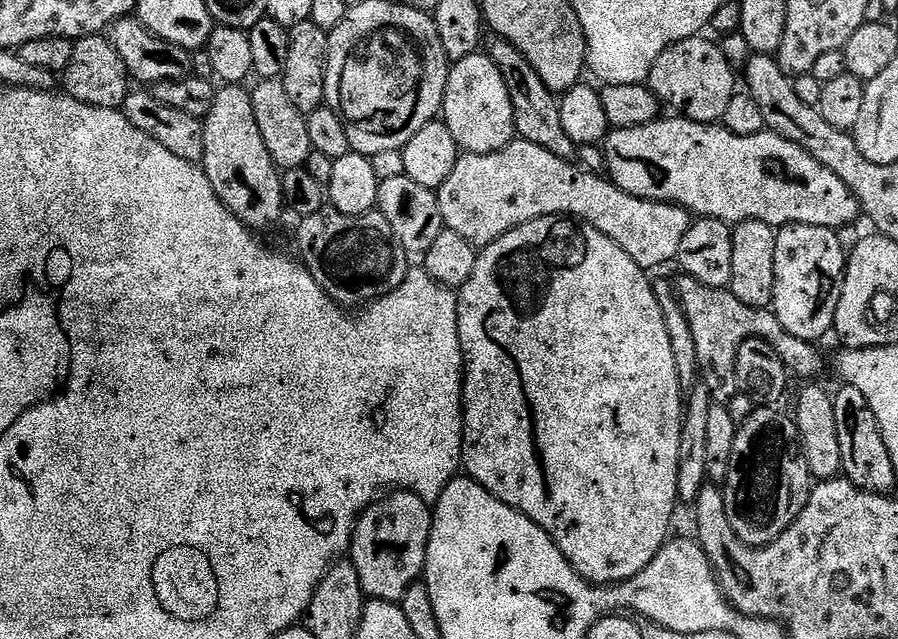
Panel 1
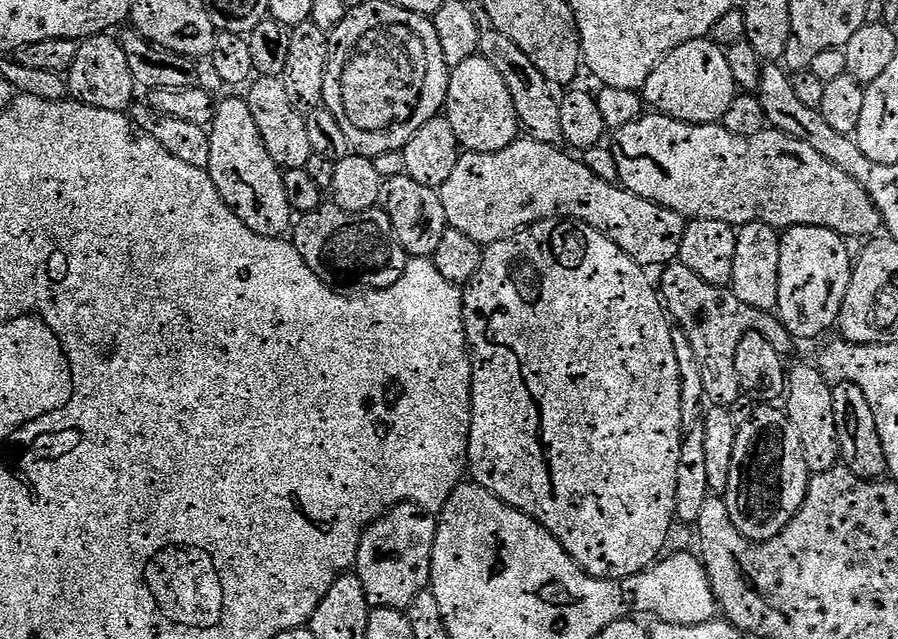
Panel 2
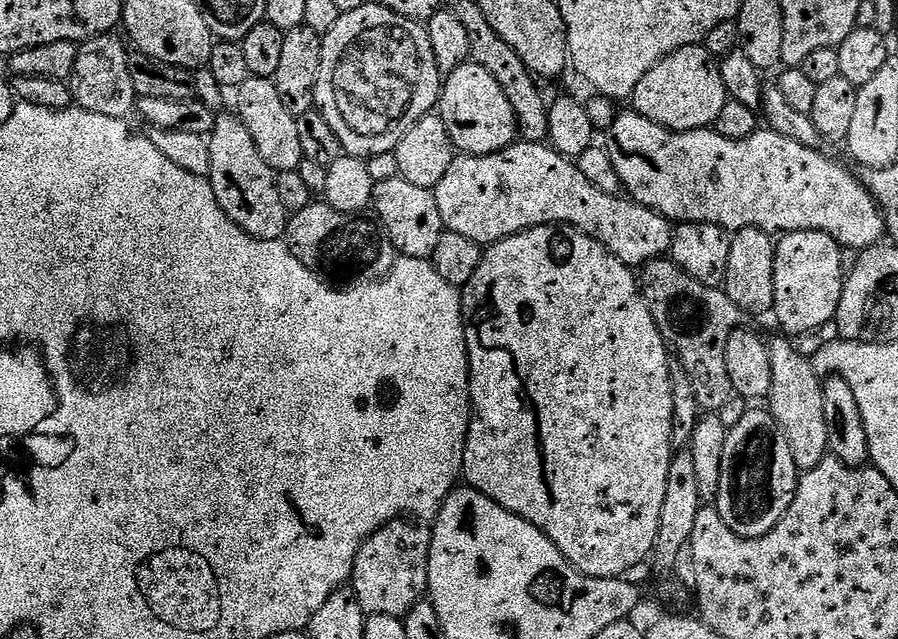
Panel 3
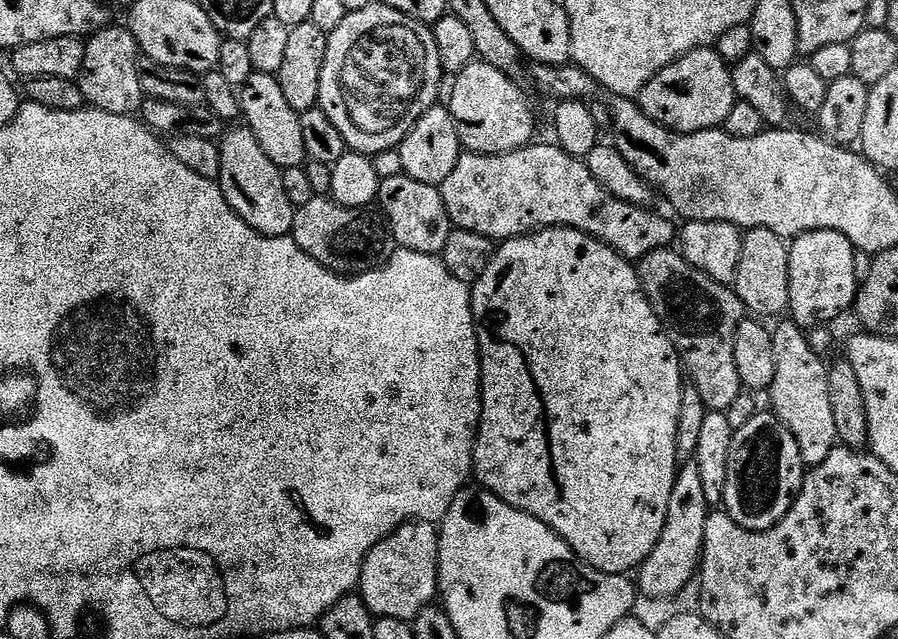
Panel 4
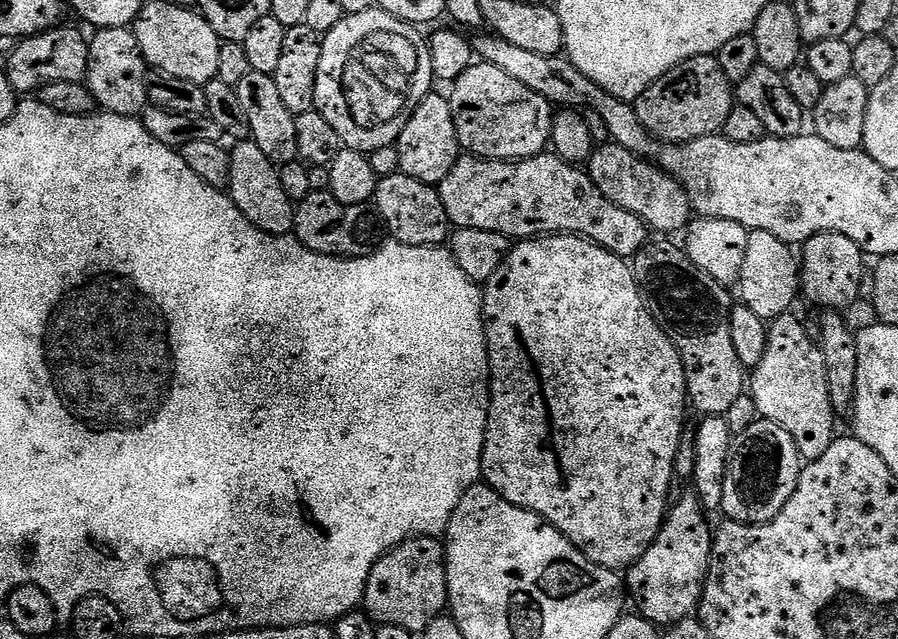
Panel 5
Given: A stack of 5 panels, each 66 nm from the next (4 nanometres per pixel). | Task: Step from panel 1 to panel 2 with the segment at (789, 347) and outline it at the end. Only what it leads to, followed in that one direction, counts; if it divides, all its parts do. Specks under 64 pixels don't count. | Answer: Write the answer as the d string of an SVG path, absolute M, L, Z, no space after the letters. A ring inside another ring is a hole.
M673 262L663 269L658 280L658 295L667 315L684 331L683 339L692 347L693 354L700 359L699 370L704 376L704 394L713 405L731 405L734 380L732 360L738 350L738 342L747 332L757 332L781 354L788 354L794 345L784 325L771 311L755 309L738 302L731 290L716 284L707 284L690 266Z

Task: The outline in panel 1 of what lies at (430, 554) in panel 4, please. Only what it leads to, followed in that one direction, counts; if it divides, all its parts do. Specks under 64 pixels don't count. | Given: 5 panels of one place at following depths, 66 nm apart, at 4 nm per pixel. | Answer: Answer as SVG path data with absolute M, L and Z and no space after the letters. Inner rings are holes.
M403 490L393 491L387 498L377 500L360 513L356 519L356 527L352 529L350 563L356 567L356 573L360 576L365 597L398 602L411 584L417 583L423 577L432 529L432 513L433 509L425 501L418 499L413 492Z

